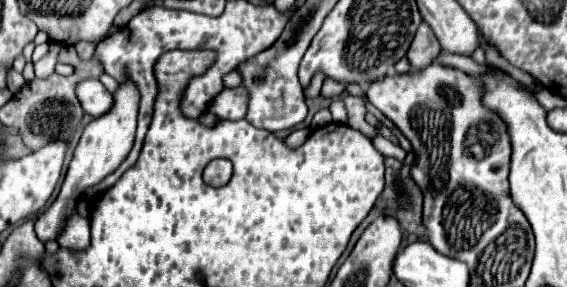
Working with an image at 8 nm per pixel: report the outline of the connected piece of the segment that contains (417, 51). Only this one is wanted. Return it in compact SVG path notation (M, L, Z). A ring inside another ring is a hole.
M422 21L422 25L416 31L416 37L408 49L408 55L406 55L412 65L412 71L422 71L430 63L434 63L438 53L440 53L440 43L436 41L436 35L432 33L430 25Z

